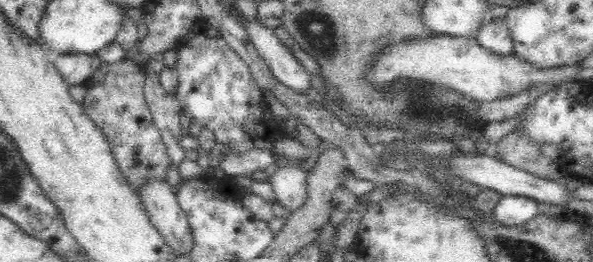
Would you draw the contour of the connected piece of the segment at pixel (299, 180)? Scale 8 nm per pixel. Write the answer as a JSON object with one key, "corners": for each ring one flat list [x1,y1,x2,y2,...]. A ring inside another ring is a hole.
{"corners":[[291,159,290,164,277,169,269,178,275,193,275,201,287,210,297,210,305,202,307,196,307,176,297,165,300,161]]}

